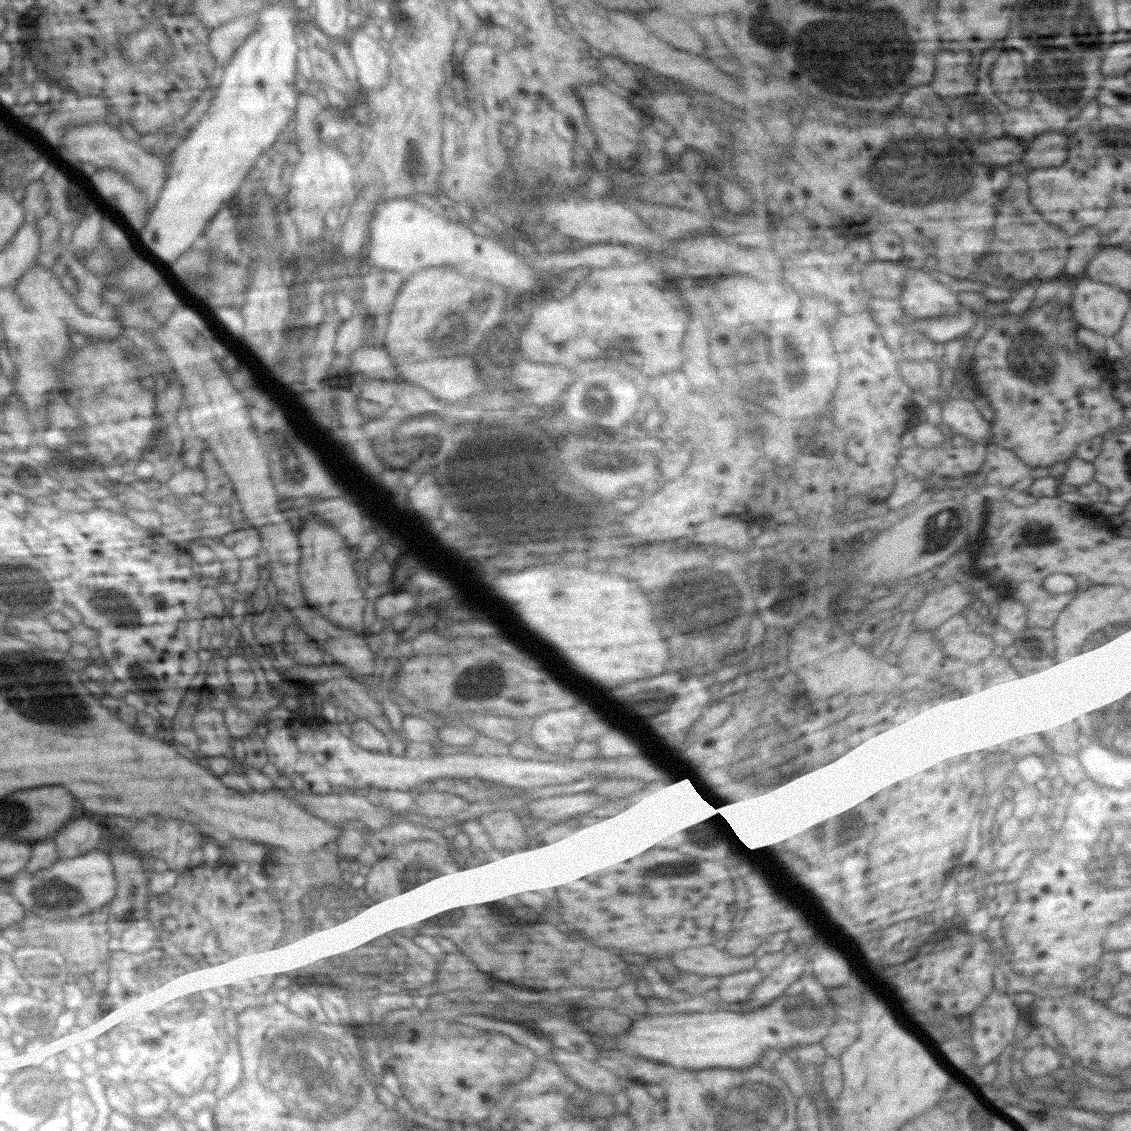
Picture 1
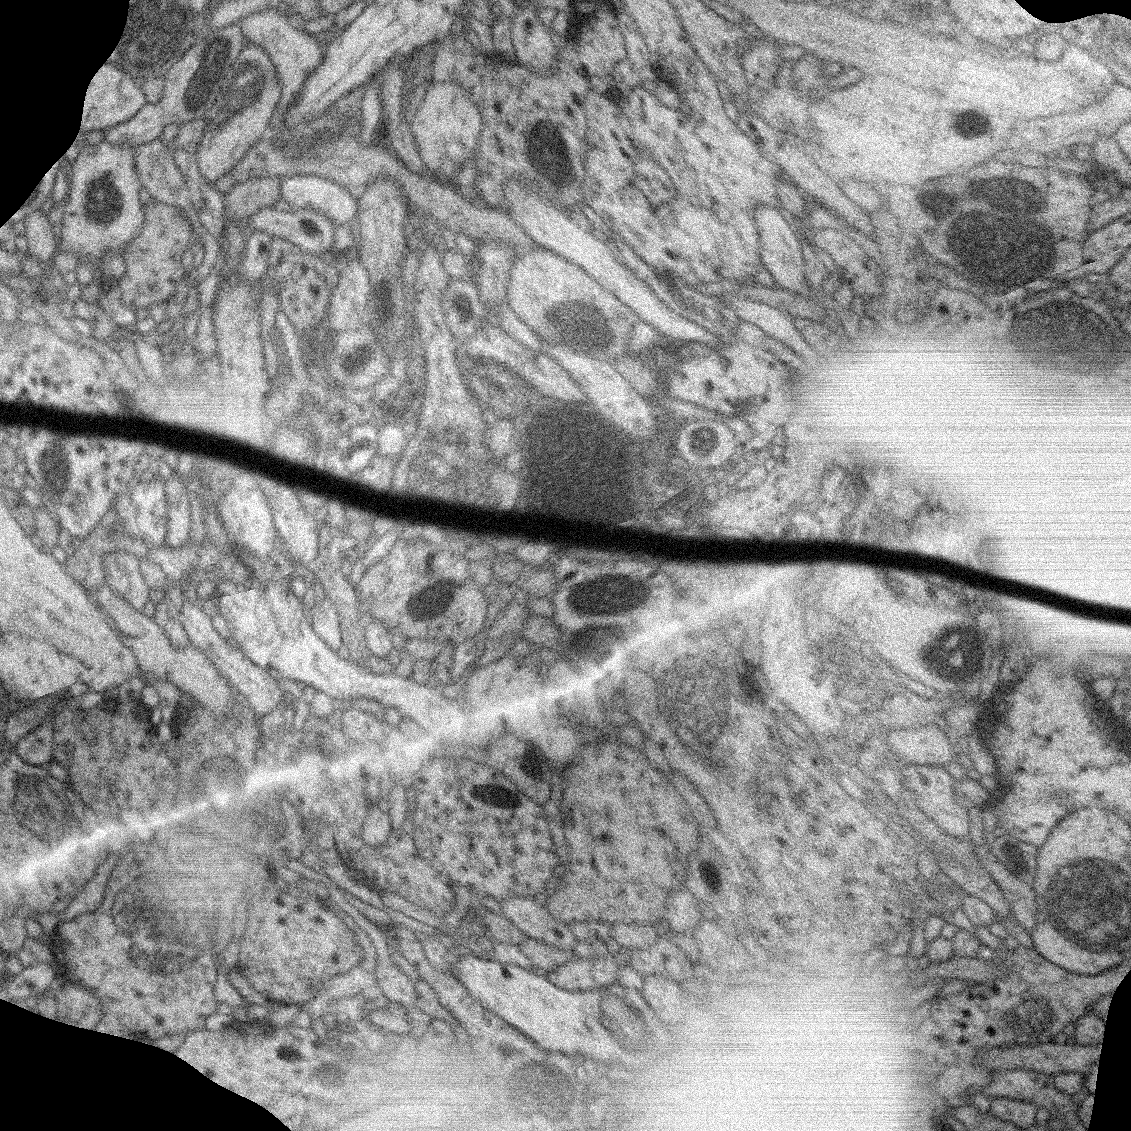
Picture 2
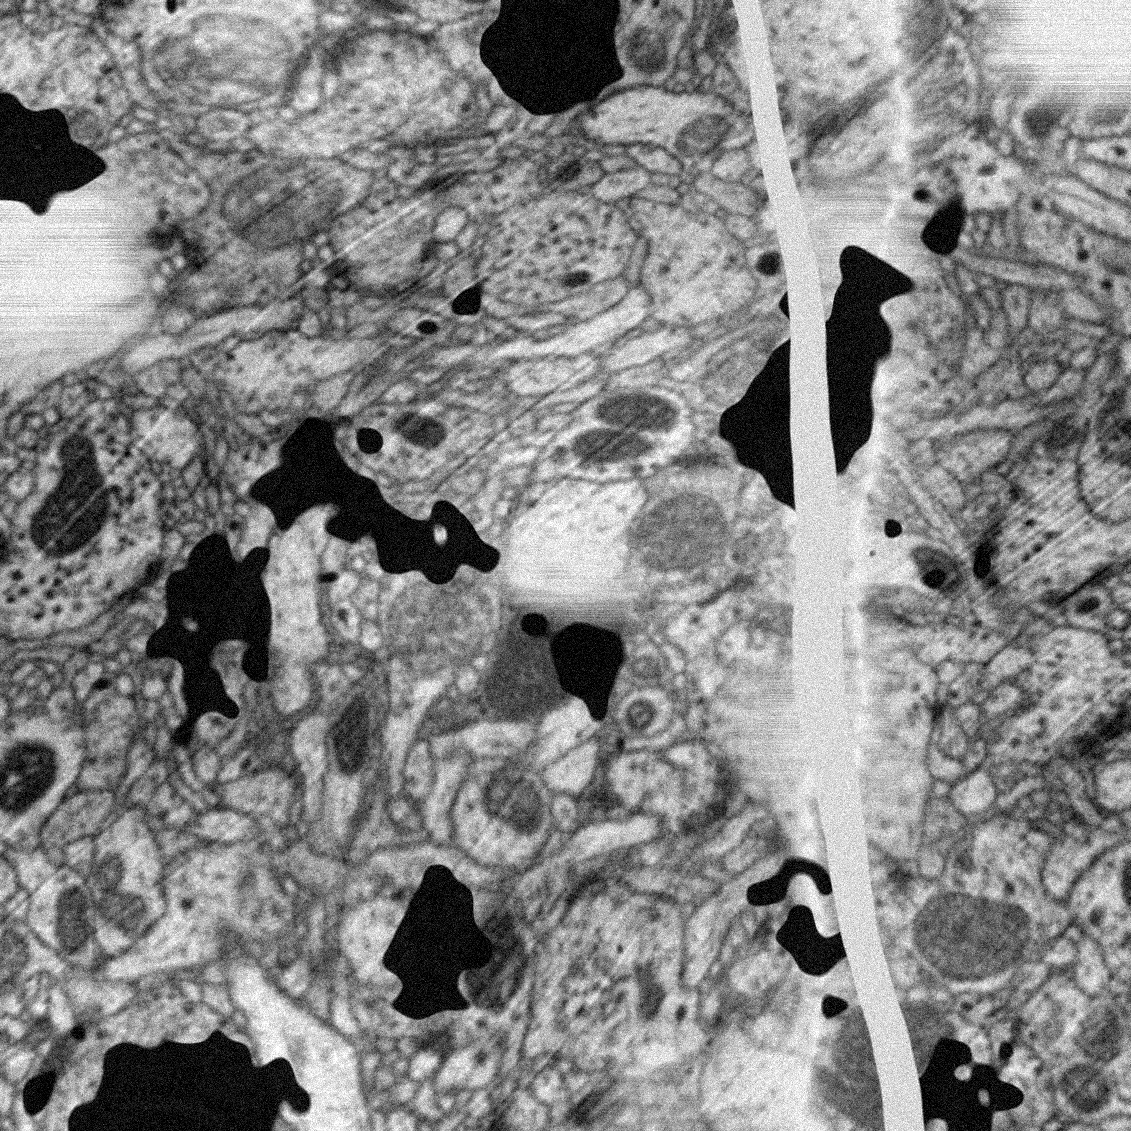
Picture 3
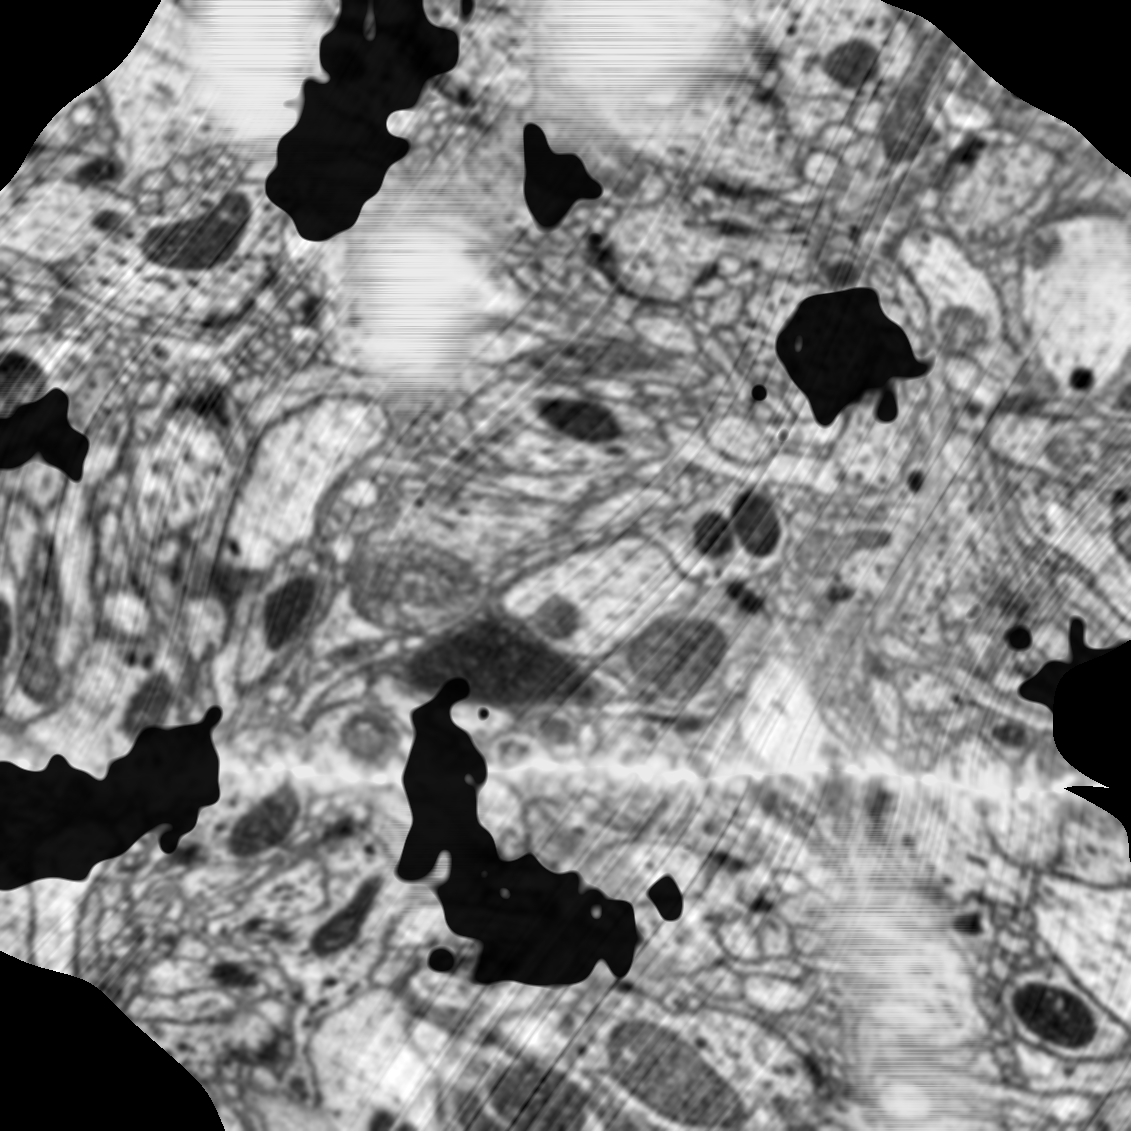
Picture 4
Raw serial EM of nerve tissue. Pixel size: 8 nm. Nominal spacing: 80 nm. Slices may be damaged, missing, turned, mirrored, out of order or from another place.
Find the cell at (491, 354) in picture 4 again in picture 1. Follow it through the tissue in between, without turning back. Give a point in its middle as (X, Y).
(369, 738)

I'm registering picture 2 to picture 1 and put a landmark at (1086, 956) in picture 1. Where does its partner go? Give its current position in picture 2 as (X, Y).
(975, 1091)

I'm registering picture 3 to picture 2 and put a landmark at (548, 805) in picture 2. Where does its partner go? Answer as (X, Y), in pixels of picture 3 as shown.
(623, 277)

